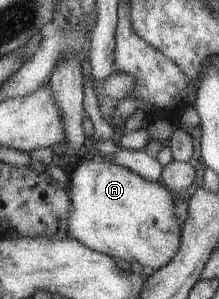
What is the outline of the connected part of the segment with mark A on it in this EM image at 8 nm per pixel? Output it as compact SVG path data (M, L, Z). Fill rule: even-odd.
M91 159L78 164L70 177L66 186L70 207L68 236L110 257L118 257L128 263L140 263L145 270L160 269L174 257L179 248L181 223L174 211L174 195L163 184L146 181L127 167Z

